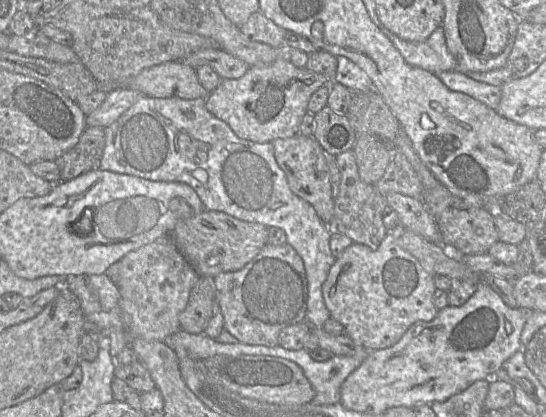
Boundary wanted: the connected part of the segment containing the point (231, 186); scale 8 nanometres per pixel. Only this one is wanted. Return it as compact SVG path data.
M142 96L114 123L104 129L106 141L99 169L152 181L186 183L196 191L207 210L224 212L242 221L284 230L287 243L299 254L306 271L308 282L306 321L312 327L322 328L325 321L331 317L324 303L322 285L337 258L330 250L331 230L322 222L312 205L290 190L285 173L276 162L272 143L254 143L237 137L227 123L207 110L205 98Z

